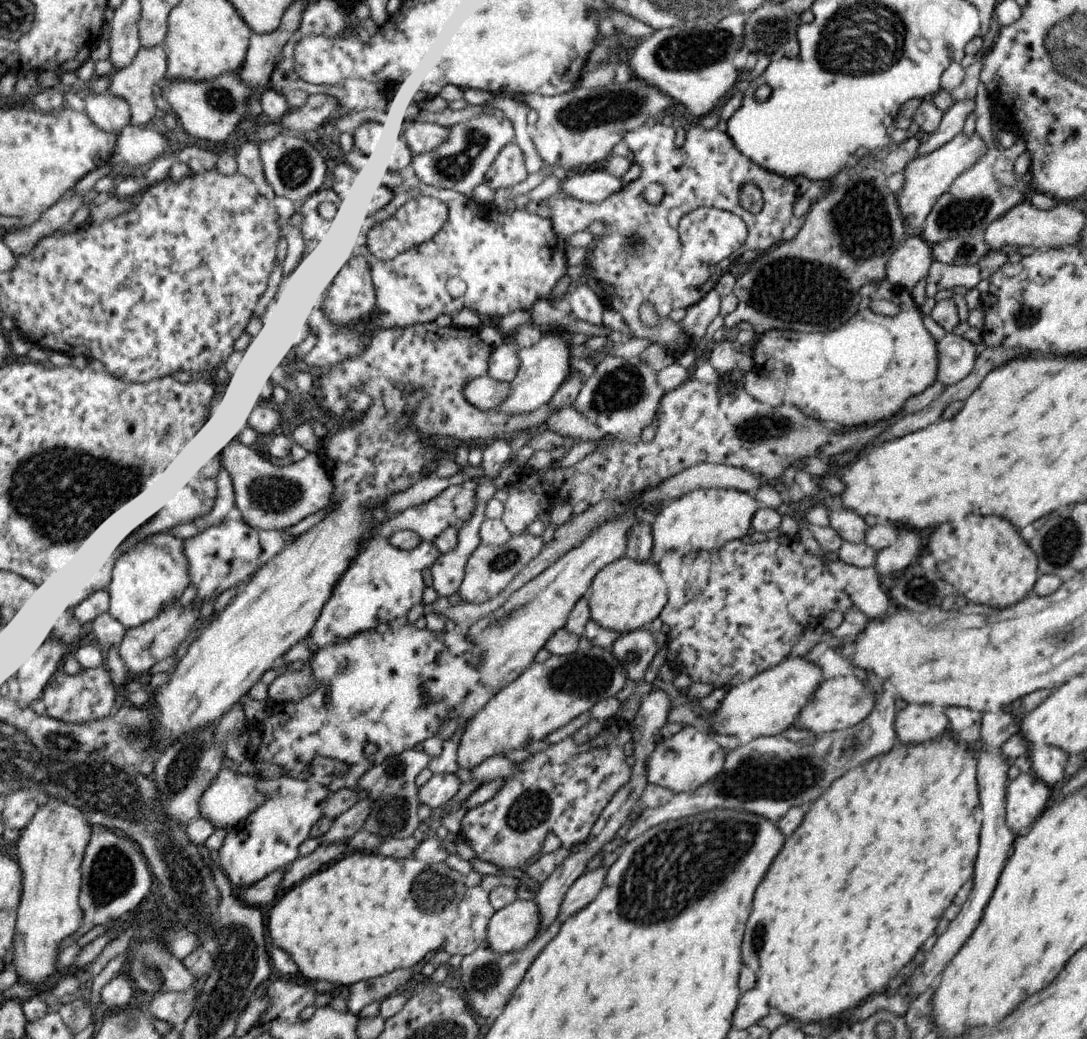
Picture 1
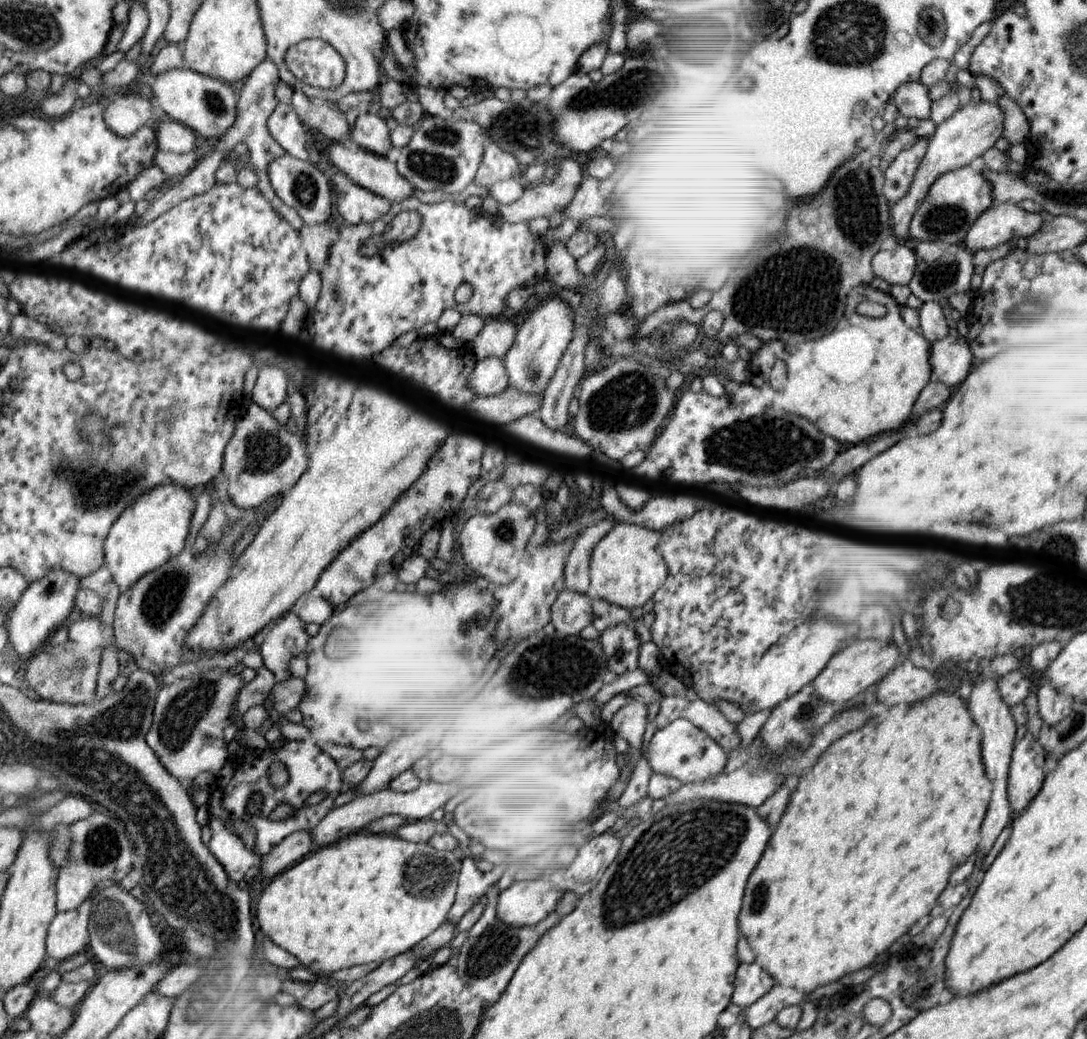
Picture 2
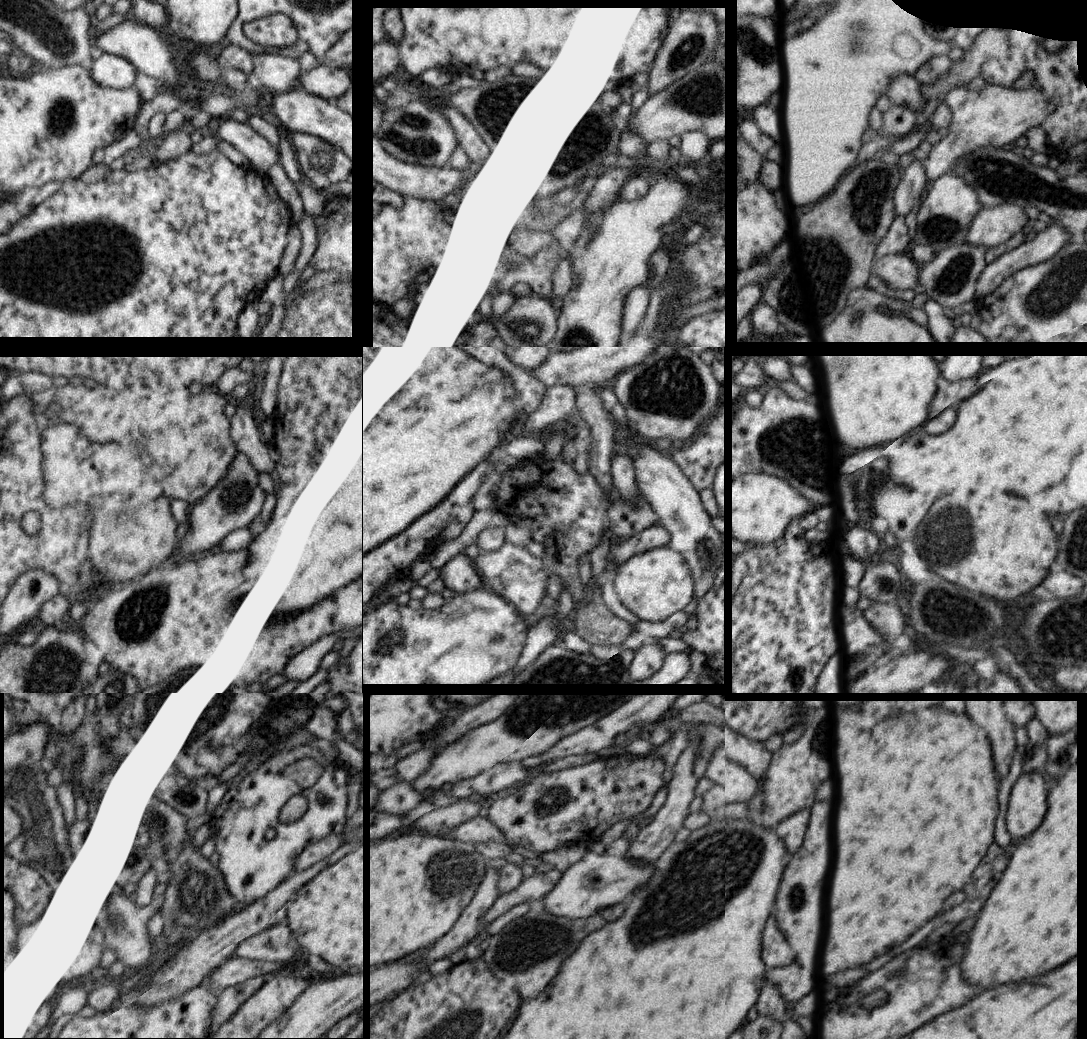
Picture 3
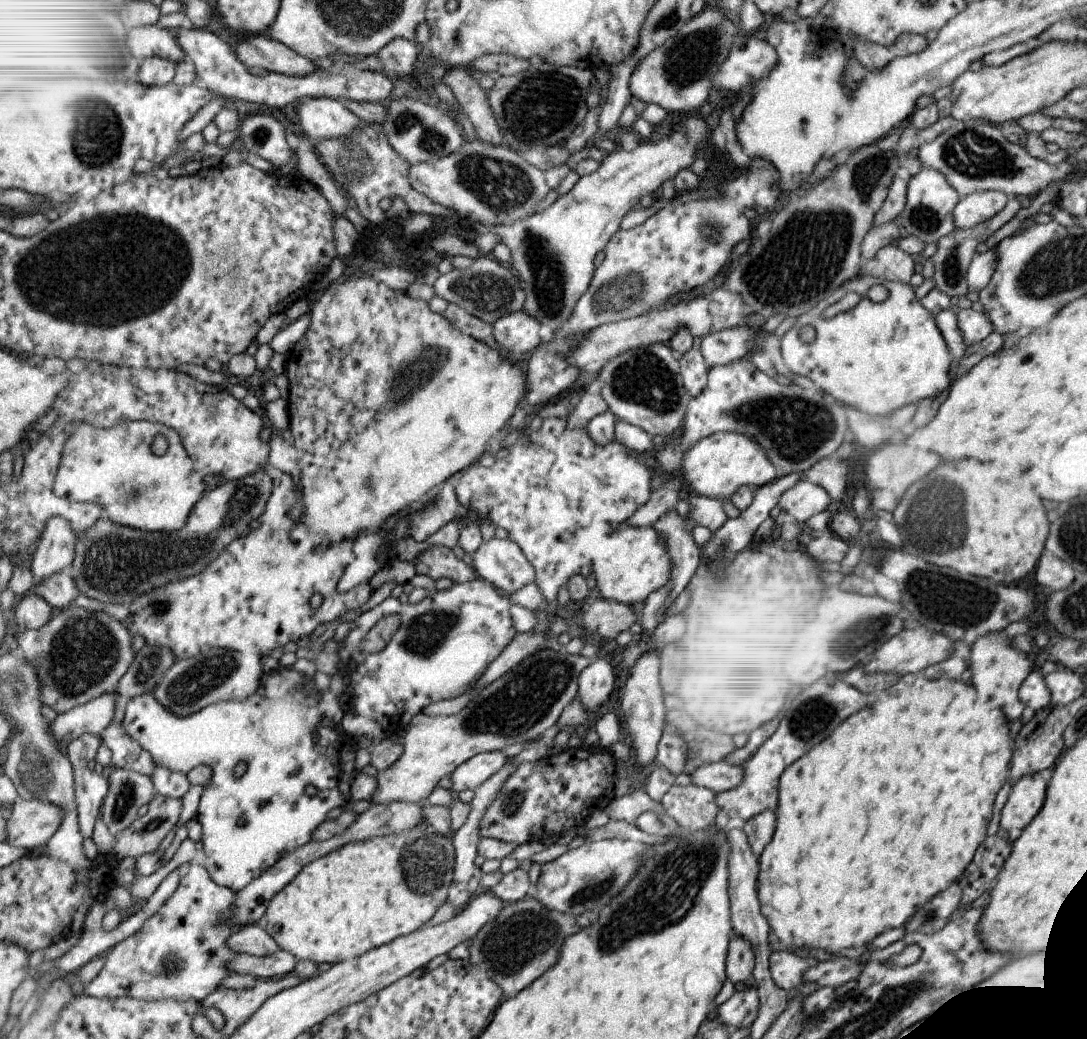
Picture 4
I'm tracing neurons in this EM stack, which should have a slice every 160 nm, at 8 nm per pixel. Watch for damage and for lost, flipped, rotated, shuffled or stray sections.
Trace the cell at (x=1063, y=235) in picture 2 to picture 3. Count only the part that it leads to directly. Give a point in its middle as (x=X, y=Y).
(x=1041, y=248)

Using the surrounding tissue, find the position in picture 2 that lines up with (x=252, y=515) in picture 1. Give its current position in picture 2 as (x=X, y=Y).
(x=246, y=482)

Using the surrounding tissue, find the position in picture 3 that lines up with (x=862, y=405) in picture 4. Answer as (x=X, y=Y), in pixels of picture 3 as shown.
(x=855, y=433)

